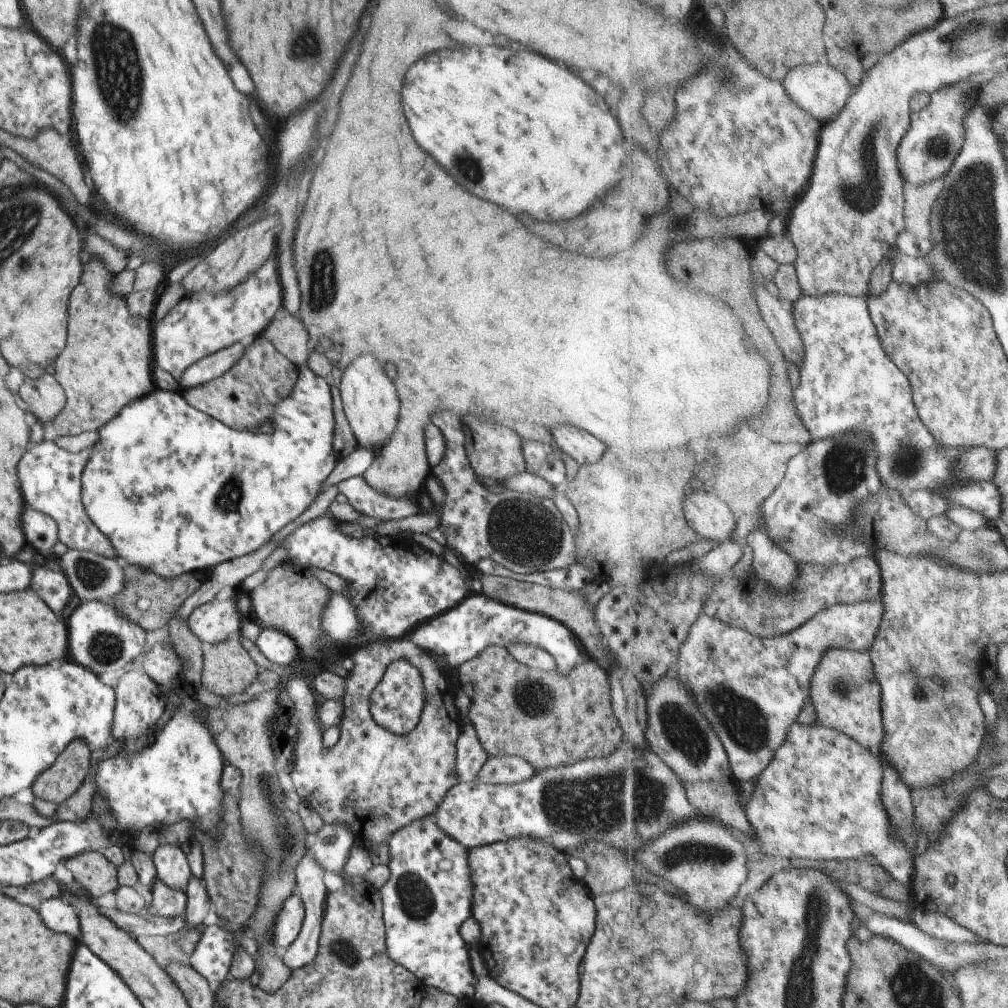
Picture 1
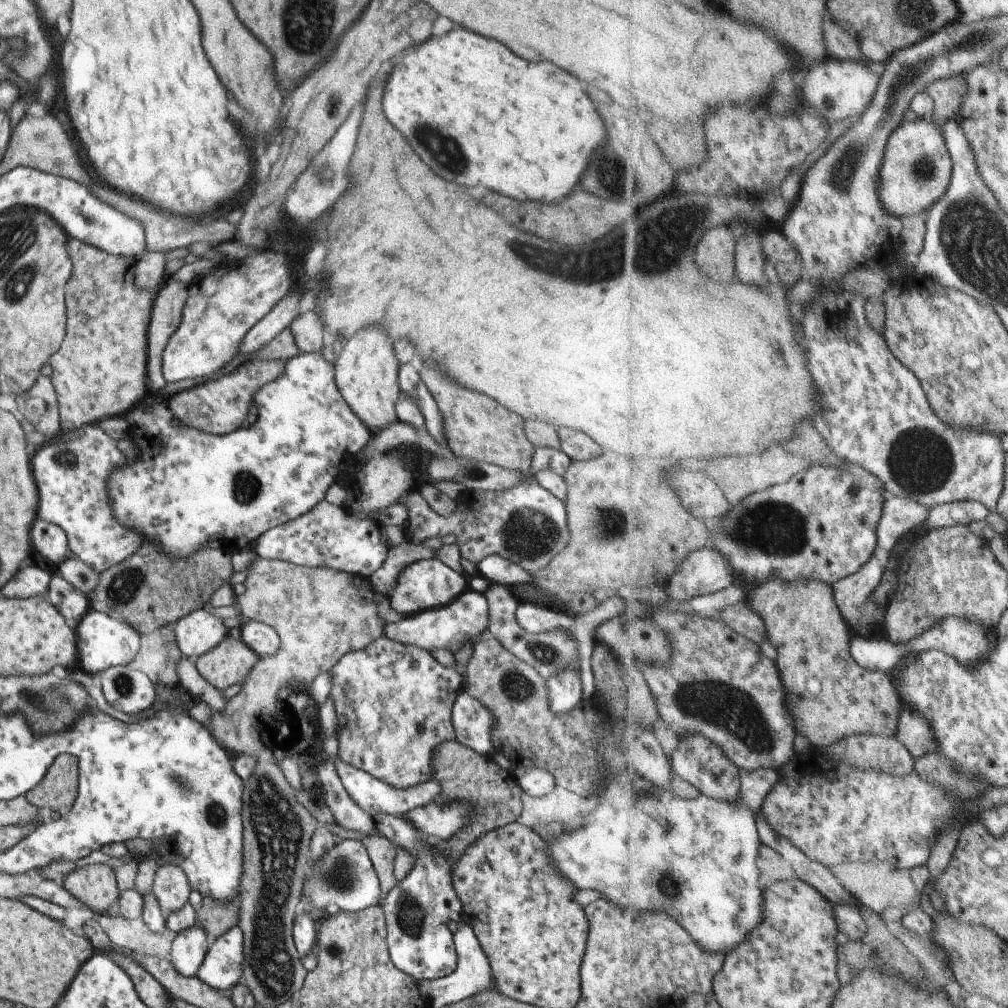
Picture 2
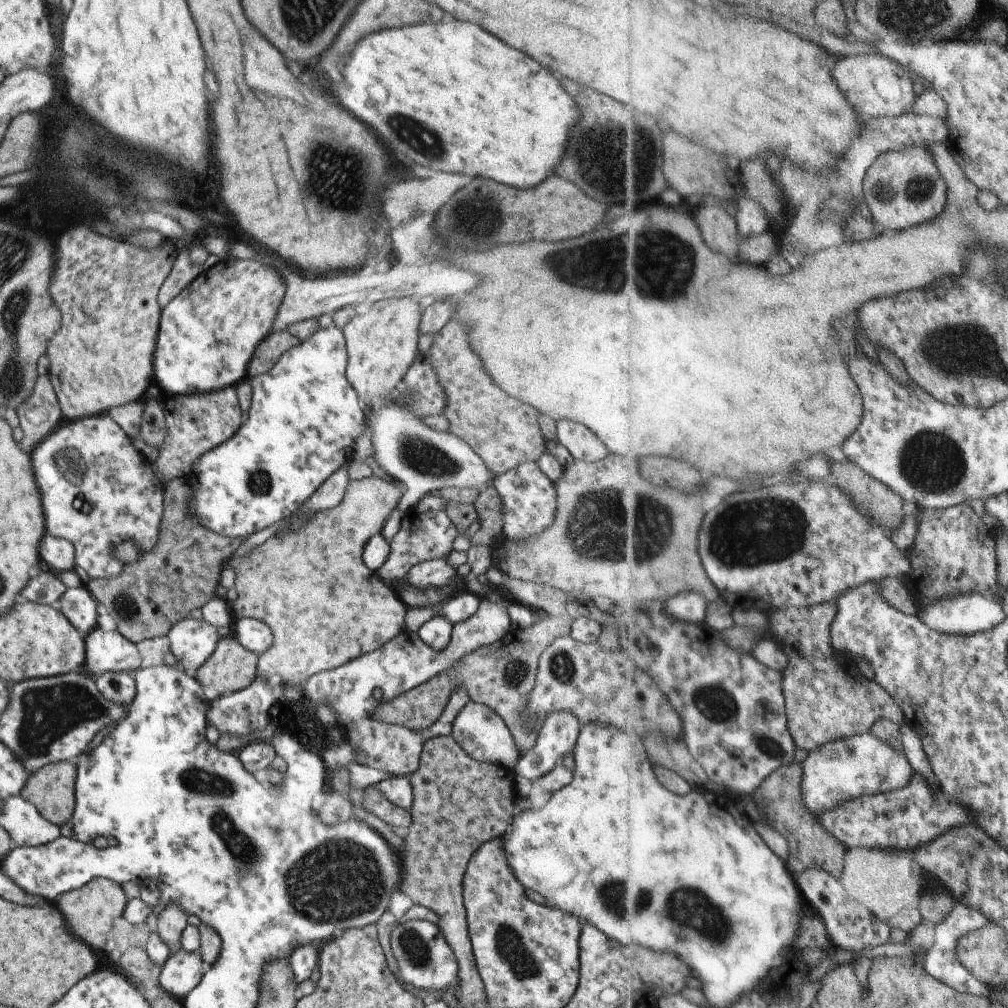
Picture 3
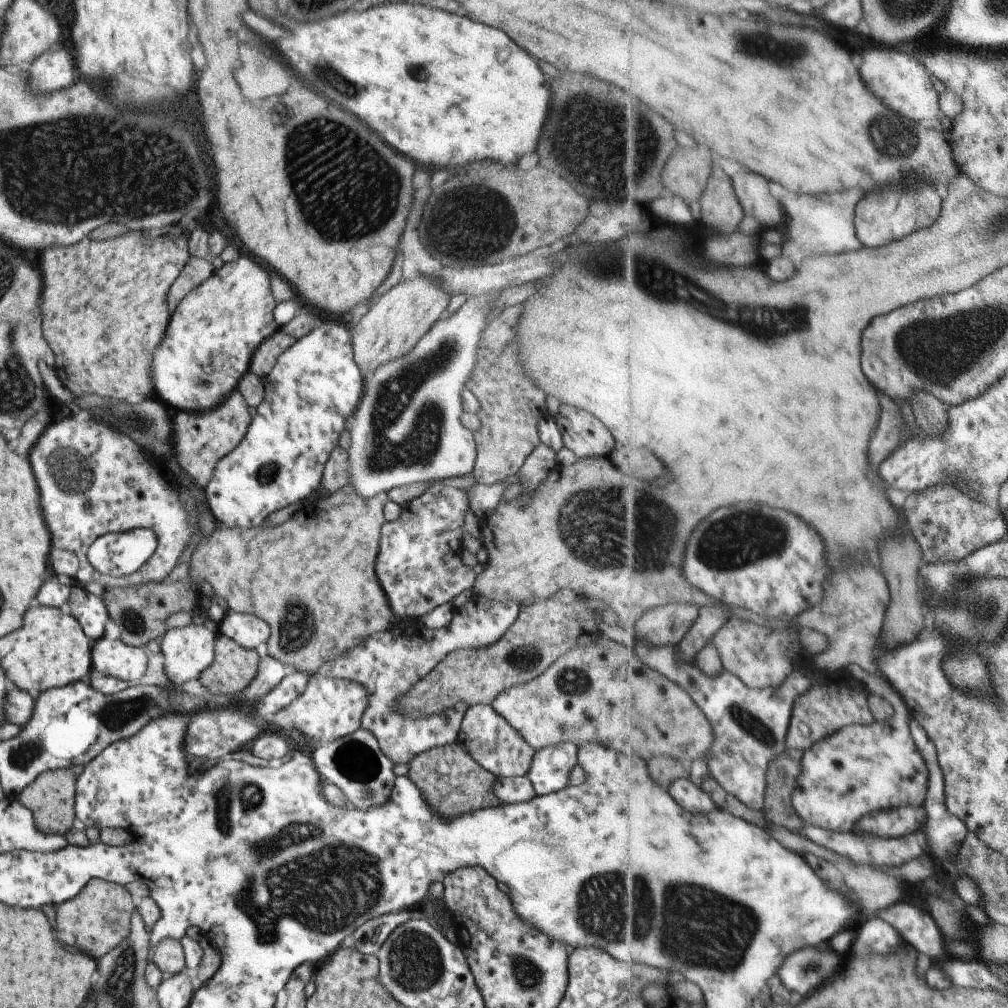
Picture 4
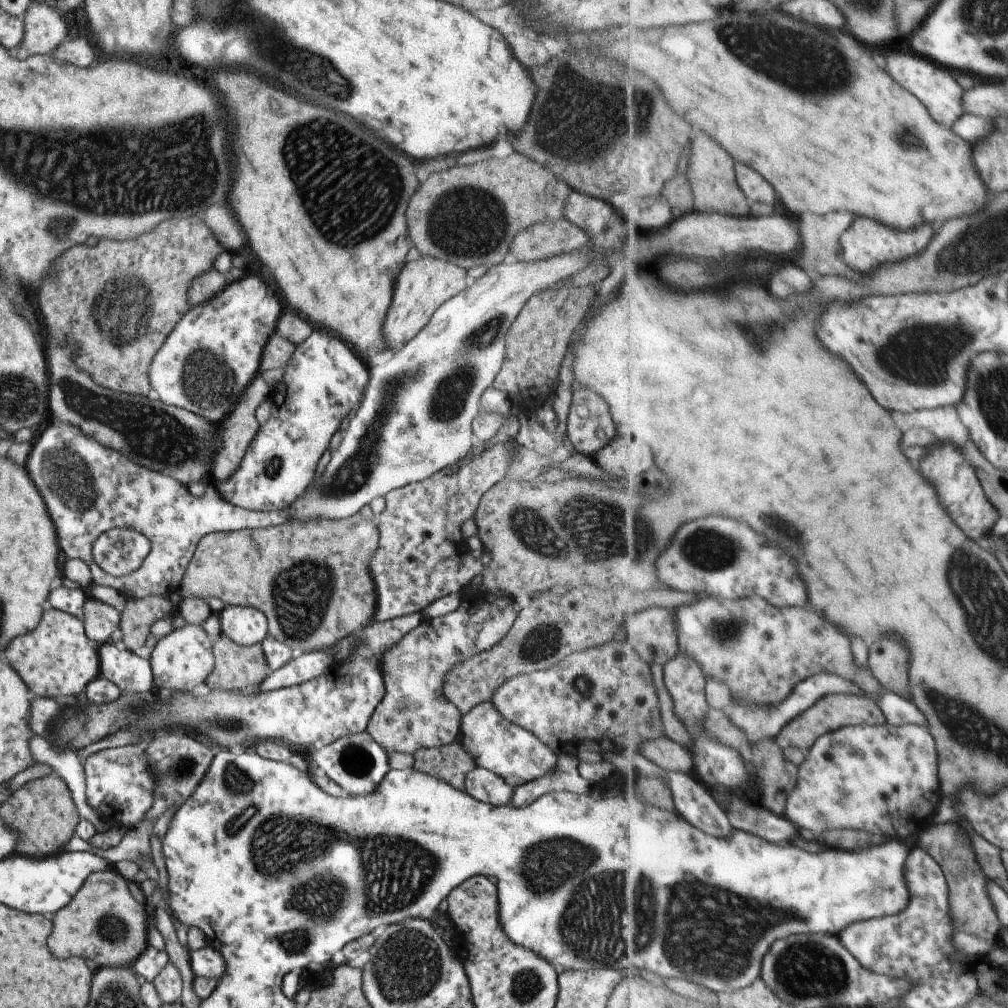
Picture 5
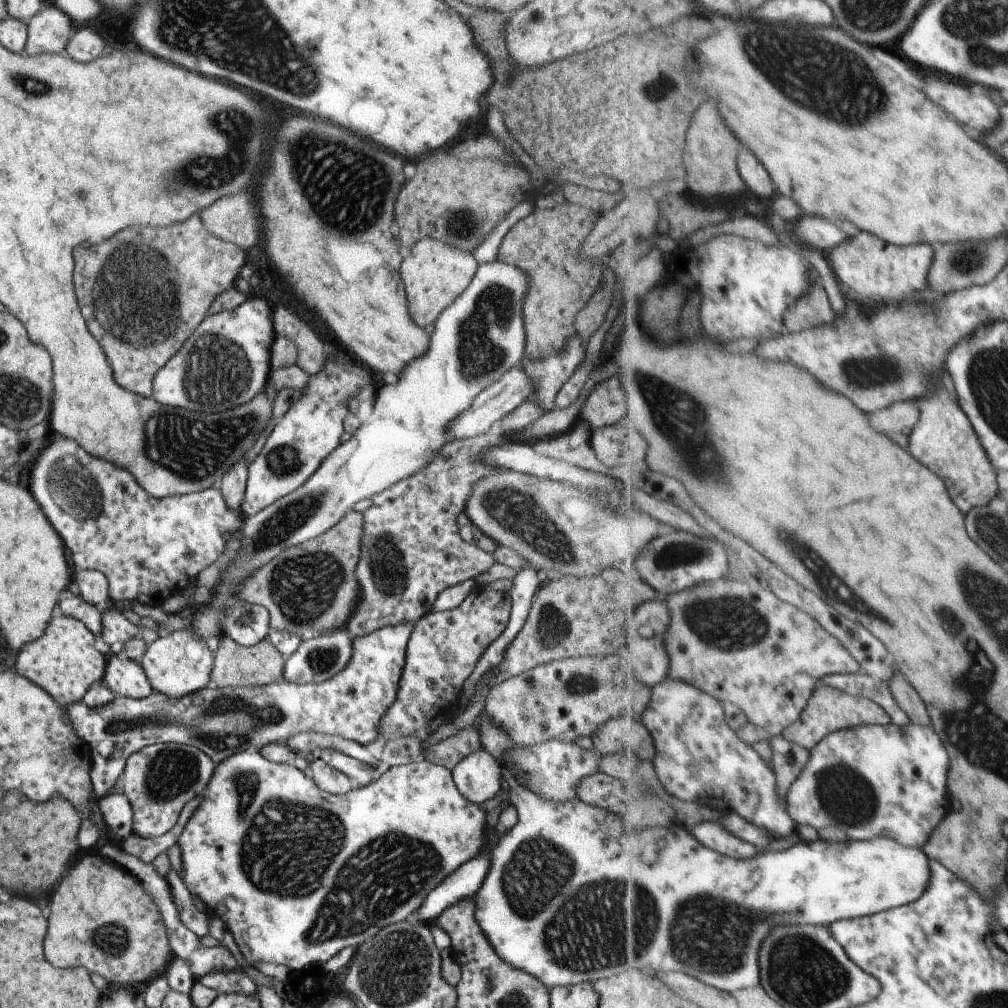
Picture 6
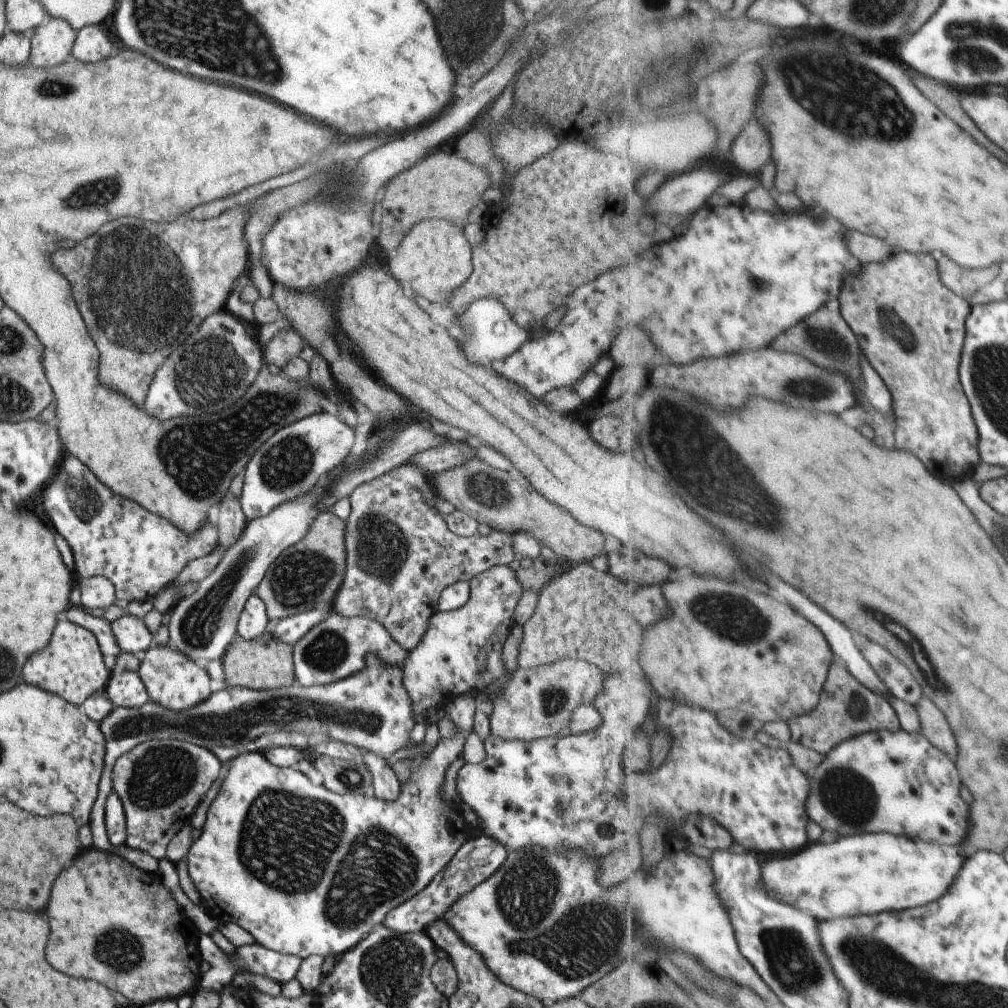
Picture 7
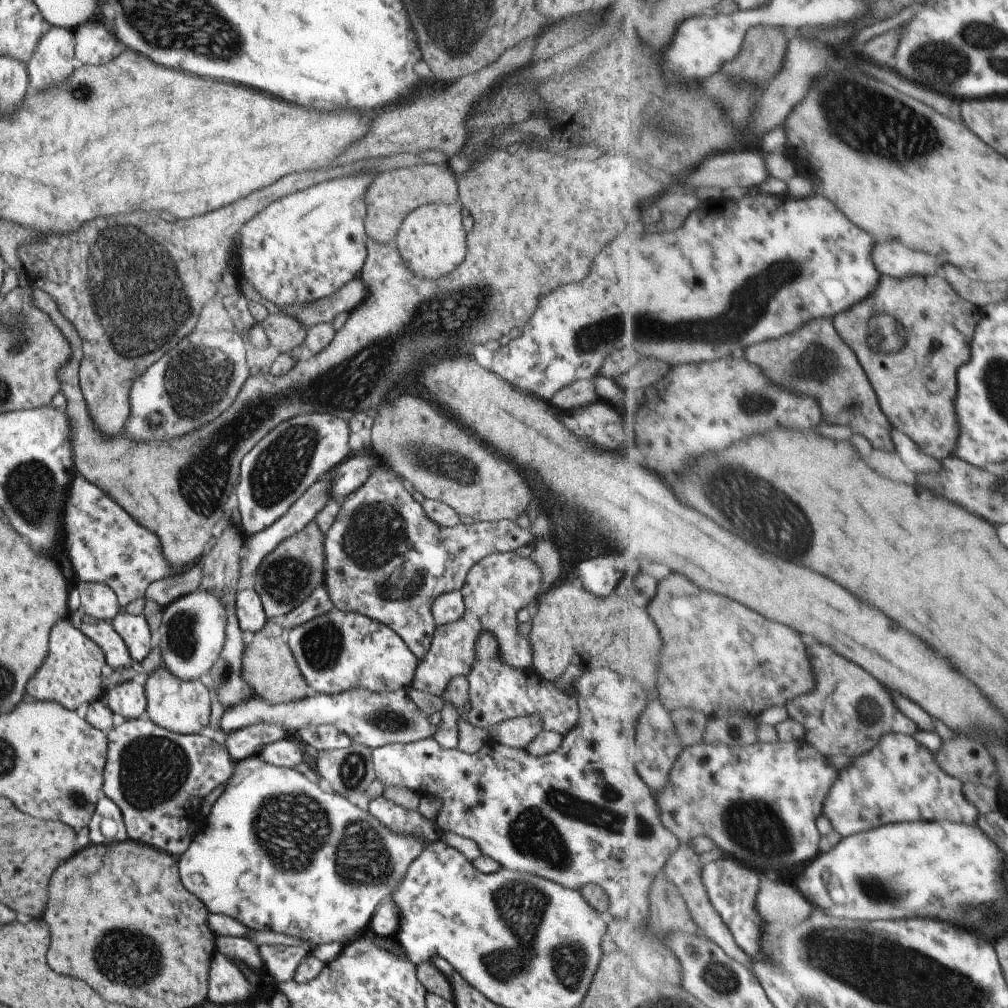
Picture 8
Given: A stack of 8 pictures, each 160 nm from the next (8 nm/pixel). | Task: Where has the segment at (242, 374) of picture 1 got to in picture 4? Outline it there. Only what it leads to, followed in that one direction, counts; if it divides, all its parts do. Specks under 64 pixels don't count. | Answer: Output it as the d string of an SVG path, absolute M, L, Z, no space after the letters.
M235 390L225 400L212 409L192 413L191 411L174 411L173 422L174 457L180 470L197 487L203 489L211 479L215 464L233 451L241 442L249 427L251 416L247 413L247 405L242 396Z

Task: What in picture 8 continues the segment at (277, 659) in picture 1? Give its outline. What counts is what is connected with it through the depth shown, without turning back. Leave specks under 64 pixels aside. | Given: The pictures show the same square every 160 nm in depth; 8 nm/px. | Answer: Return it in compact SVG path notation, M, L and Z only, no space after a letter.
M244 589L233 594L234 614L243 634L259 632L266 623L259 595L253 589Z

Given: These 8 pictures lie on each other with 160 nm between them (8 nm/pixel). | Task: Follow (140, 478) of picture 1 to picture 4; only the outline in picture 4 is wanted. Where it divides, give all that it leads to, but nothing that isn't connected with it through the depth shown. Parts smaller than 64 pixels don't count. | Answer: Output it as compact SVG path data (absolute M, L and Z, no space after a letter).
M321 322L319 326L313 327L304 336L299 337L295 342L288 346L277 358L269 374L266 374L261 378L262 387L265 396L263 400L259 403L259 406L255 407L255 415L251 418L249 427L245 432L245 436L241 438L238 446L233 448L229 454L225 454L225 457L221 458L213 472L211 474L211 479L205 484L202 489L204 492L204 497L206 498L206 507L210 513L211 519L214 522L219 522L225 528L259 528L263 523L263 520L269 516L272 512L281 510L290 504L295 504L308 498L309 494L319 486L322 478L322 471L329 457L329 452L335 448L337 444L337 438L345 426L345 416L351 414L351 410L355 408L355 404L359 402L359 396L361 396L362 389L364 388L364 379L360 372L357 372L357 367L353 362L353 351L350 345L350 334L345 330L346 327L341 326L341 324L335 324L335 322Z

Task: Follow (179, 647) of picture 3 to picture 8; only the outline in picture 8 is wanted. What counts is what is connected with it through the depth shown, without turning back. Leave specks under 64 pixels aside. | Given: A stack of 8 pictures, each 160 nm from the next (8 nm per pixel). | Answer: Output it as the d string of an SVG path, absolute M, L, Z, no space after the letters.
M162 665L146 676L144 688L146 705L144 717L161 728L176 732L177 734L190 735L207 733L209 724L209 699L207 689L199 681L182 681L174 677Z

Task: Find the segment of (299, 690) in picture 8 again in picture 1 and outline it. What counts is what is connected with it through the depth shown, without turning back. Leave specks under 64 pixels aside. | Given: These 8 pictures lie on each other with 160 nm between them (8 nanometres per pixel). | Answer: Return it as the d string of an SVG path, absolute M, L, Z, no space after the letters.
M223 640L203 647L202 688L216 696L240 694L256 678L256 664L240 642Z

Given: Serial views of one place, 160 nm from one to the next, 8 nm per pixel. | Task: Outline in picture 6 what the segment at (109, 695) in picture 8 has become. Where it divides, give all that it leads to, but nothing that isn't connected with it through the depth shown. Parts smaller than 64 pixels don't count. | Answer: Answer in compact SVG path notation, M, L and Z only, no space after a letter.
M122 654L106 655L106 666L101 682L117 697L141 700L152 693L140 666Z

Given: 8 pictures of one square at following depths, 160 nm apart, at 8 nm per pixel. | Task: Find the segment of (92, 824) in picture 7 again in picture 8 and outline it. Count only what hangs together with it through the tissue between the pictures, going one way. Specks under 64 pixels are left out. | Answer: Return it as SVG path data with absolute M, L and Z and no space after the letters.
M350 688L330 695L313 692L310 696L277 704L268 703L257 696L249 697L223 709L218 729L227 737L240 728L257 723L277 722L287 730L299 730L311 722L313 726L334 726L353 743L372 750L391 743L412 743L433 736L436 726L429 724L428 717L407 697L407 688L381 692Z

